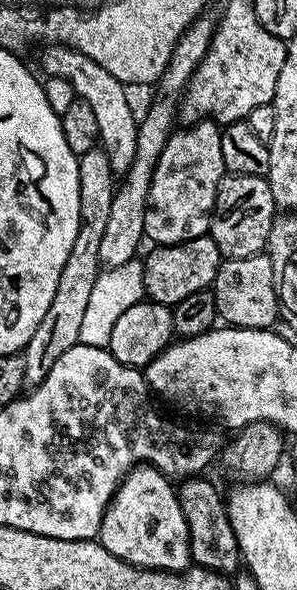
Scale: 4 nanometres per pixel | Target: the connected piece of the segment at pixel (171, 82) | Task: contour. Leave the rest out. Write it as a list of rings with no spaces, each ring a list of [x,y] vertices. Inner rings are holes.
[[[202,16],[193,21],[183,32],[179,44],[175,44],[175,52],[171,52],[171,60],[163,72],[163,76],[155,83],[157,95],[153,103],[140,115],[137,123],[137,143],[135,144],[135,160],[131,168],[120,179],[114,189],[111,200],[111,213],[99,243],[99,260],[102,267],[108,268],[134,261],[138,257],[137,249],[145,236],[145,209],[149,207],[149,189],[151,176],[155,172],[155,164],[159,164],[159,156],[167,144],[169,135],[174,133],[179,122],[179,103],[189,86],[191,76],[199,68],[199,64],[207,56],[207,48],[213,39],[214,19]]]

